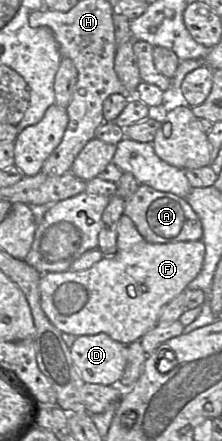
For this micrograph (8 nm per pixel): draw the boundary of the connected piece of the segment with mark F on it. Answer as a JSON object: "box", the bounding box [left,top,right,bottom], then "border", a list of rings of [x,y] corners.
{"box":[41,215,205,345],"border":[[[126,215],[117,224],[117,253],[82,271],[50,272],[41,276],[41,307],[61,332],[74,335],[105,333],[128,345],[159,323],[162,309],[185,291],[200,273],[205,256],[202,240],[147,242]]]}

